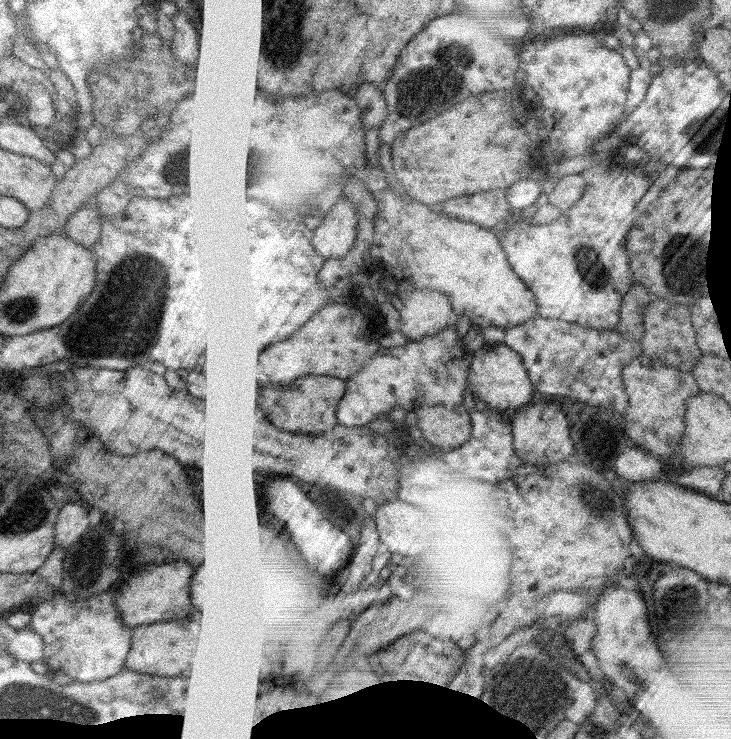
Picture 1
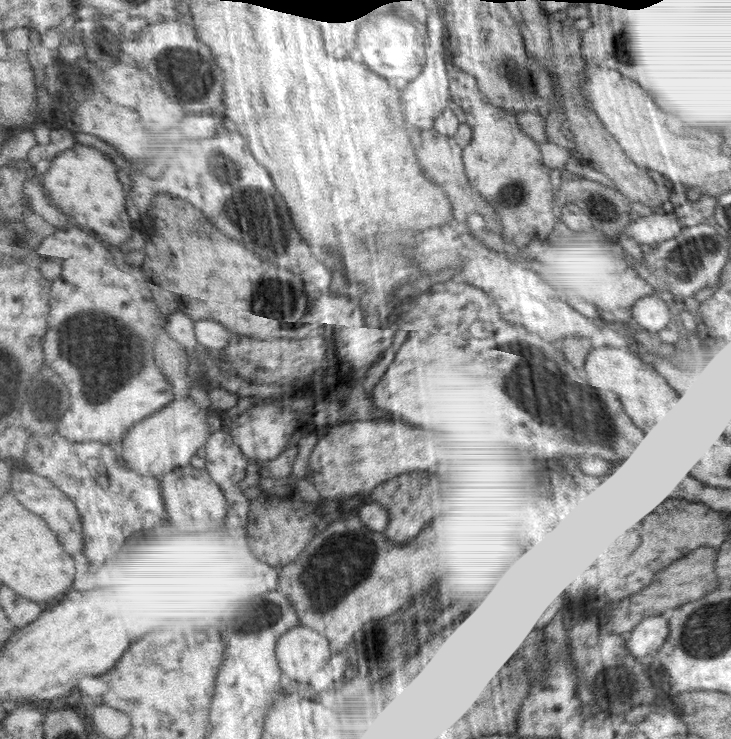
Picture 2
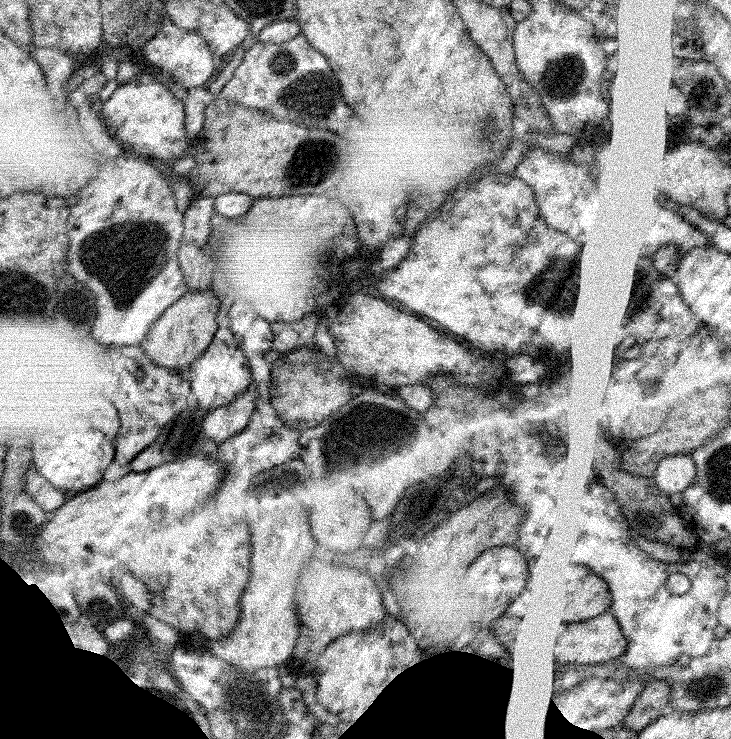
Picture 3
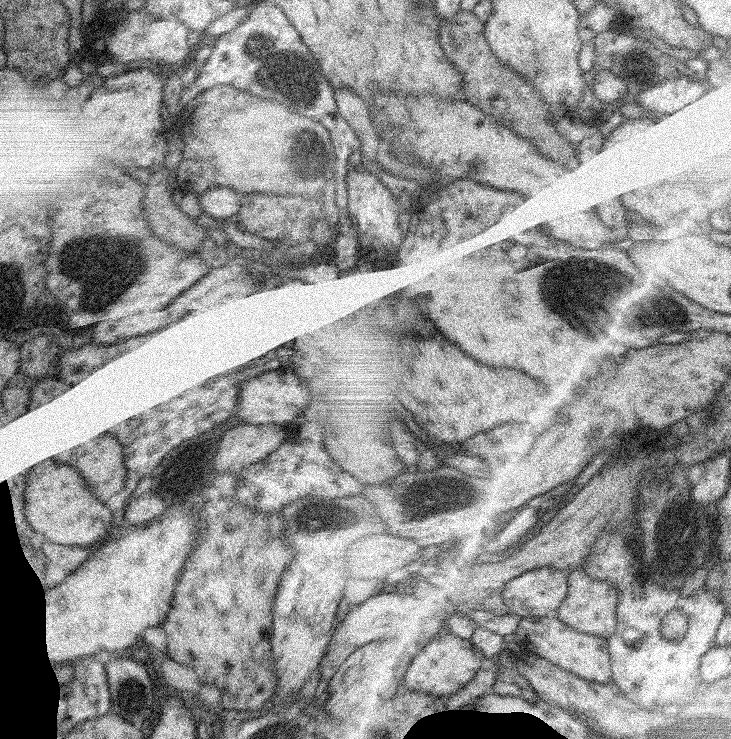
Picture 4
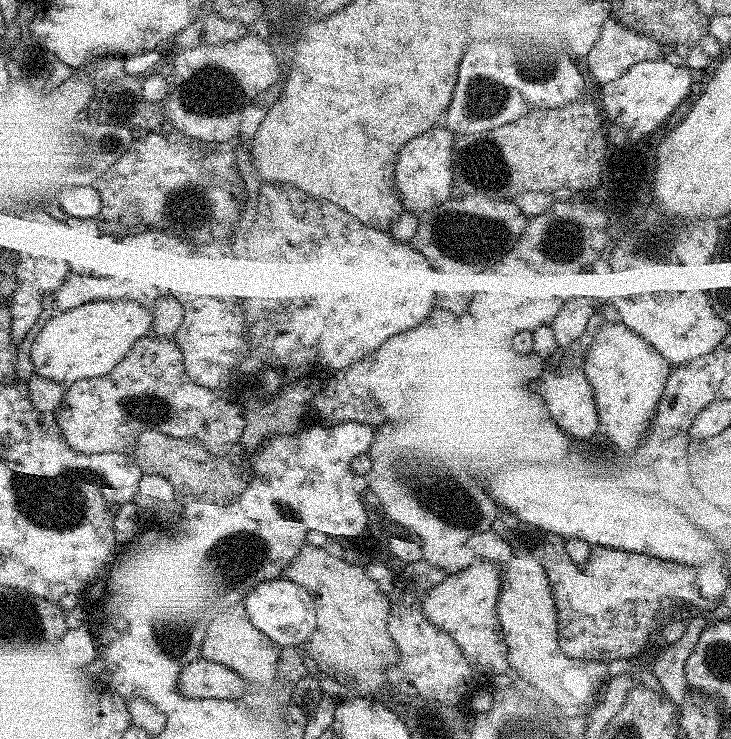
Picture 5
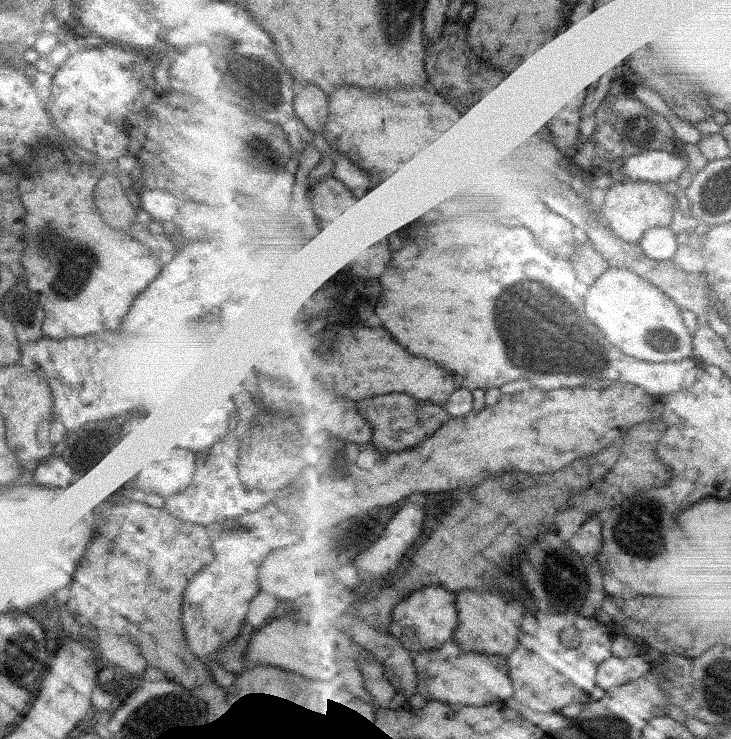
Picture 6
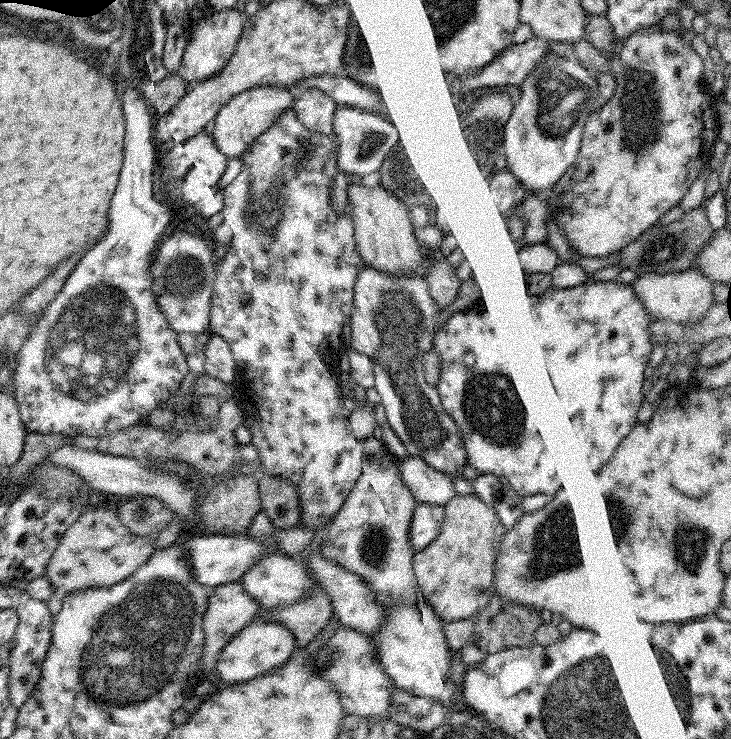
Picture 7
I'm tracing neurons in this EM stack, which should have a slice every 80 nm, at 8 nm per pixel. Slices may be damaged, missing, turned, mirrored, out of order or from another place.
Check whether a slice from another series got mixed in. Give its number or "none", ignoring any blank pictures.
7

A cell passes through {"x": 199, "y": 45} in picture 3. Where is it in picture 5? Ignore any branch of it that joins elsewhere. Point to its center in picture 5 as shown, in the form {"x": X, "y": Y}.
{"x": 615, "y": 50}

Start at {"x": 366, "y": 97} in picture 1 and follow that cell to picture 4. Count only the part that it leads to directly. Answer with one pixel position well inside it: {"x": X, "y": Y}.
{"x": 354, "y": 110}

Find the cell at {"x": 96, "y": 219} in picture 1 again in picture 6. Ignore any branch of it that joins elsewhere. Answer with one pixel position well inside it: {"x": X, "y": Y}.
{"x": 589, "y": 265}

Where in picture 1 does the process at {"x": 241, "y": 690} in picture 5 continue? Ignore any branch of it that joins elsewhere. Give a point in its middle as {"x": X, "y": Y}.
{"x": 191, "y": 647}

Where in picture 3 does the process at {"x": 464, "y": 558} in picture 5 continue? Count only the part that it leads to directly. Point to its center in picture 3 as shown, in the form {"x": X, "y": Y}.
{"x": 341, "y": 521}

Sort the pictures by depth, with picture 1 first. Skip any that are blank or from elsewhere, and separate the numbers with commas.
1, 6, 4, 2, 3, 5

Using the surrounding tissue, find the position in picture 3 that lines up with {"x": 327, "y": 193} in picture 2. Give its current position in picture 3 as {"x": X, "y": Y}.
{"x": 378, "y": 65}

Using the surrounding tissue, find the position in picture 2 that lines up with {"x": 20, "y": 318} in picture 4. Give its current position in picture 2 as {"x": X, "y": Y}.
{"x": 23, "y": 400}

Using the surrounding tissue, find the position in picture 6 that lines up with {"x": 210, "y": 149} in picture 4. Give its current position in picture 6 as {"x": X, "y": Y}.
{"x": 167, "y": 153}

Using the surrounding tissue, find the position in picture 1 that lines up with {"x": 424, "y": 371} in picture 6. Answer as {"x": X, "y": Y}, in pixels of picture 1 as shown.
{"x": 282, "y": 354}

